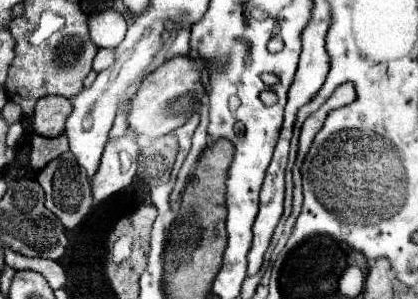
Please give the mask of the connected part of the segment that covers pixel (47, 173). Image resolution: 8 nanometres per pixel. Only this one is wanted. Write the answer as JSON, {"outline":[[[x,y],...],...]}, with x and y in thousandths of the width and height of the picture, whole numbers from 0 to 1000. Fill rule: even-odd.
{"outline":[[[153,508],[148,522],[115,542],[91,582],[91,615],[110,642],[110,696],[120,696],[120,709],[129,709],[148,736],[148,749],[167,769],[182,763],[201,736],[201,722],[215,709],[215,696],[225,689],[220,629],[215,629],[206,569],[182,542],[172,508]]]}

